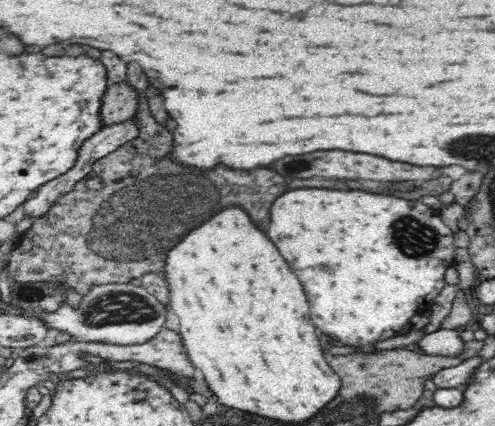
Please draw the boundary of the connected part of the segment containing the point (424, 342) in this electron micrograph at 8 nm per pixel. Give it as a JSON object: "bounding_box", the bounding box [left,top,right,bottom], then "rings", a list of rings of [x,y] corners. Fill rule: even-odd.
{"bounding_box":[415,328,463,356],"rings":[[[445,328],[425,334],[415,342],[420,354],[429,354],[430,356],[454,356],[461,352],[463,343],[454,329]]]}

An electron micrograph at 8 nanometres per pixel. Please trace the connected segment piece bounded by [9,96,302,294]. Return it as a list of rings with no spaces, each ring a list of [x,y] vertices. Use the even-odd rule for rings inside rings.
[[[138,96],[138,101],[140,106],[134,117],[138,123],[138,136],[92,164],[88,178],[100,178],[102,187],[90,189],[86,186],[88,178],[82,179],[70,192],[59,196],[51,204],[41,220],[34,222],[24,232],[17,248],[10,253],[11,279],[16,282],[62,281],[80,294],[96,284],[130,284],[131,278],[140,278],[148,272],[162,272],[166,263],[166,250],[170,250],[170,246],[174,246],[174,242],[178,242],[178,238],[182,238],[190,226],[198,226],[200,220],[208,218],[222,206],[240,204],[258,226],[266,226],[272,200],[302,184],[298,178],[284,178],[264,168],[228,170],[218,166],[212,172],[198,174],[198,170],[186,170],[186,166],[170,164],[165,158],[172,142],[170,132],[151,115],[144,96]]]

